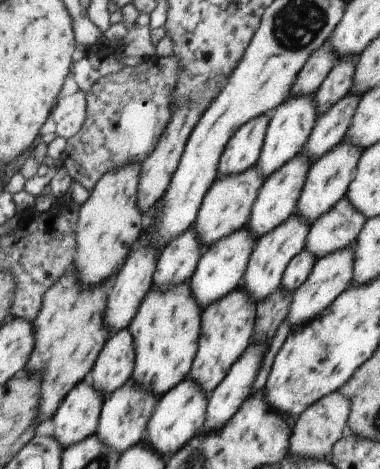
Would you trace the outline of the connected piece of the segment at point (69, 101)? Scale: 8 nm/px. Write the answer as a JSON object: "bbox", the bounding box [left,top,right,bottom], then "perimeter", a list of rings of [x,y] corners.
{"bbox":[50,89,86,140],"perimeter":[[[76,89],[70,95],[58,98],[50,112],[57,137],[67,140],[81,128],[86,113],[86,97]]]}

